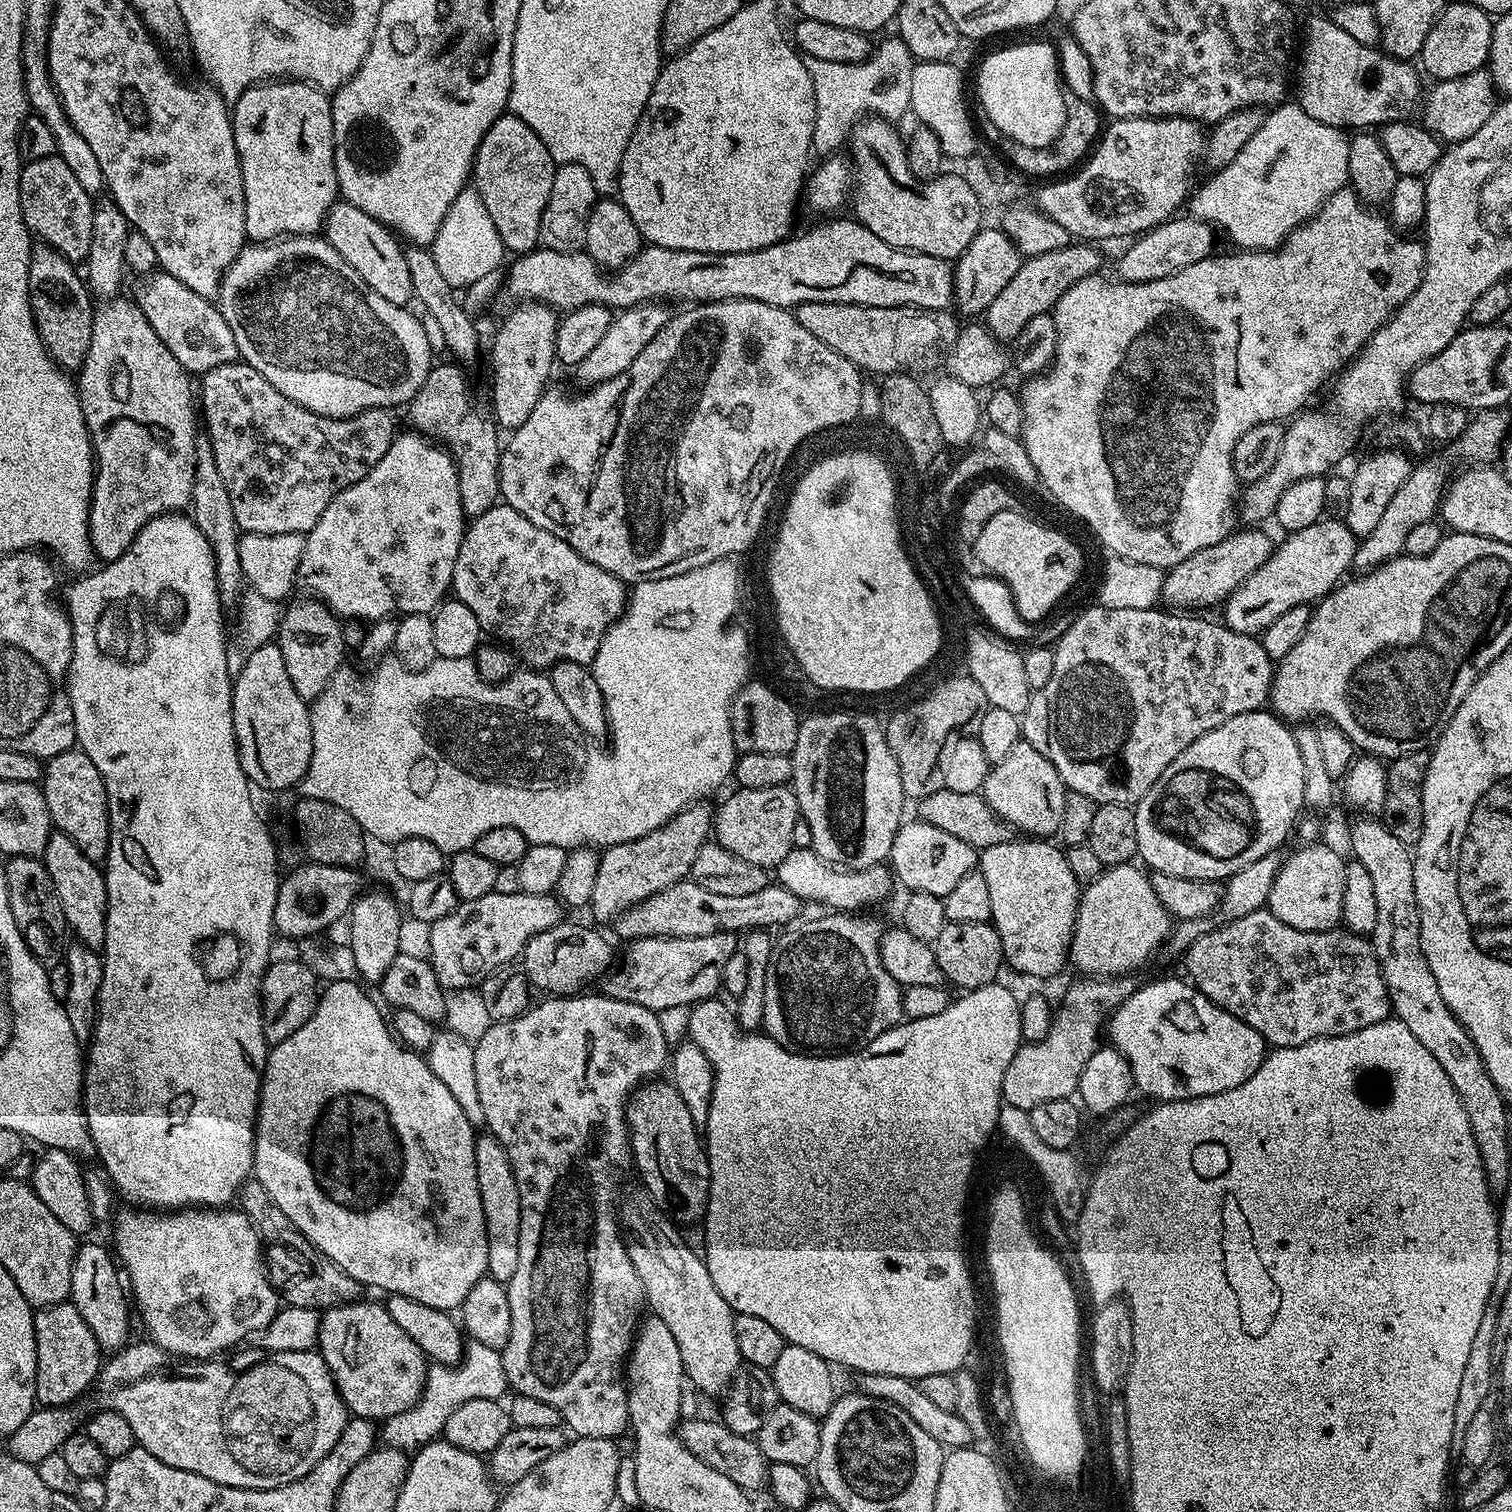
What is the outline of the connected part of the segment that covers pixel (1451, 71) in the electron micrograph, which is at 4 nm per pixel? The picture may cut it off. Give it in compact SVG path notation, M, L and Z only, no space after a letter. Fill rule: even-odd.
M1466 2L1449 3L1434 22L1430 34L1426 34L1426 42L1418 57L1419 63L1424 63L1433 81L1462 78L1462 74L1485 67L1492 45L1493 23L1493 17L1478 6L1470 6Z

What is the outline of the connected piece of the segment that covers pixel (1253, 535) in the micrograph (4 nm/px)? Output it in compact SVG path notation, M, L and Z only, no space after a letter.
M1248 526L1245 532L1233 531L1222 542L1214 542L1214 546L1206 546L1206 550L1198 550L1198 554L1186 558L1186 562L1178 562L1178 566L1167 569L1164 573L1160 600L1168 603L1165 605L1172 610L1204 610L1200 608L1212 608L1215 604L1216 607L1223 605L1230 593L1238 590L1238 586L1242 586L1242 582L1246 582L1246 578L1250 578L1254 570L1261 568L1272 557L1274 540L1256 528L1259 527Z

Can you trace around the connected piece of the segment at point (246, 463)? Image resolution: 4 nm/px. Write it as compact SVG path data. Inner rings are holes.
M243 362L214 366L214 370L203 373L199 380L198 408L202 413L202 424L203 427L204 424L208 427L206 435L214 450L214 462L218 462L218 474L222 474L222 482L226 482L226 490L230 493L230 503L234 506L234 518L238 522L241 533L308 533L316 525L318 518L322 518L322 510L326 510L326 506L330 506L330 502L339 492L346 490L346 486L354 486L354 482L358 482L362 478L366 478L366 474L370 474L370 470L379 462L382 454L386 454L386 450L390 450L393 439L398 432L398 427L396 428L395 422L392 421L393 413L386 408L367 408L365 412L359 412L341 420L326 418L322 414L314 414L310 410L298 406L298 402L290 402L290 398L286 398L286 394L278 394L278 390L274 390L274 386L270 386L270 382L266 382L266 378L262 378L262 374L258 374L258 370L254 370L254 366Z

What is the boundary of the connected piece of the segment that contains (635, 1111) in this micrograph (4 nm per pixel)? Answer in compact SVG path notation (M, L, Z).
M656 1078L633 1091L624 1109L628 1120L630 1160L640 1171L643 1191L666 1210L669 1220L677 1225L692 1224L701 1219L708 1206L710 1166L701 1129L690 1118L682 1094L675 1084Z

